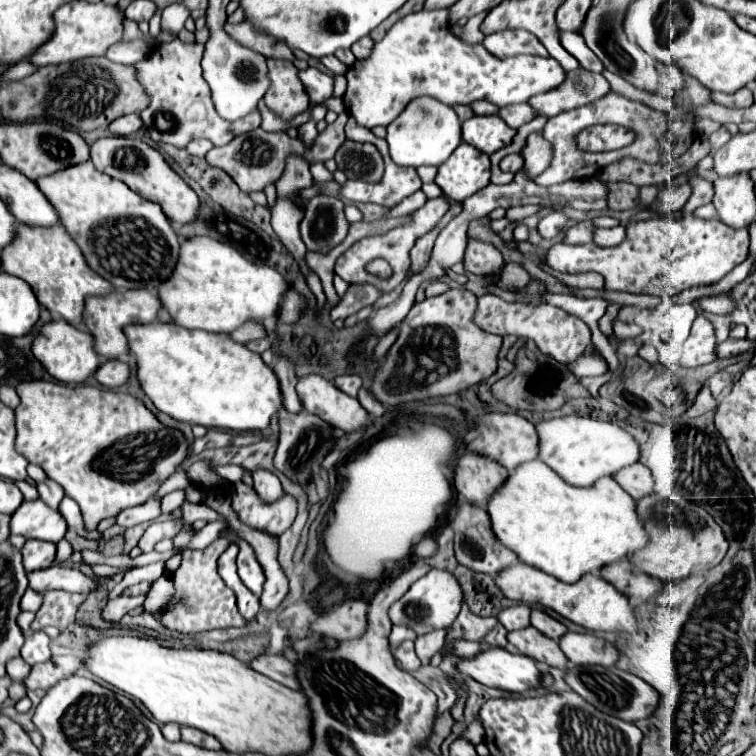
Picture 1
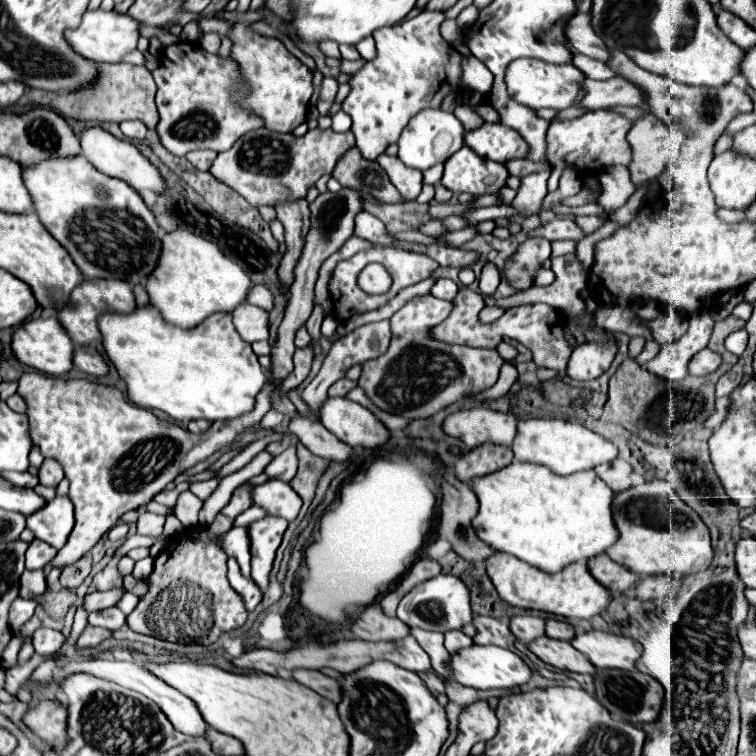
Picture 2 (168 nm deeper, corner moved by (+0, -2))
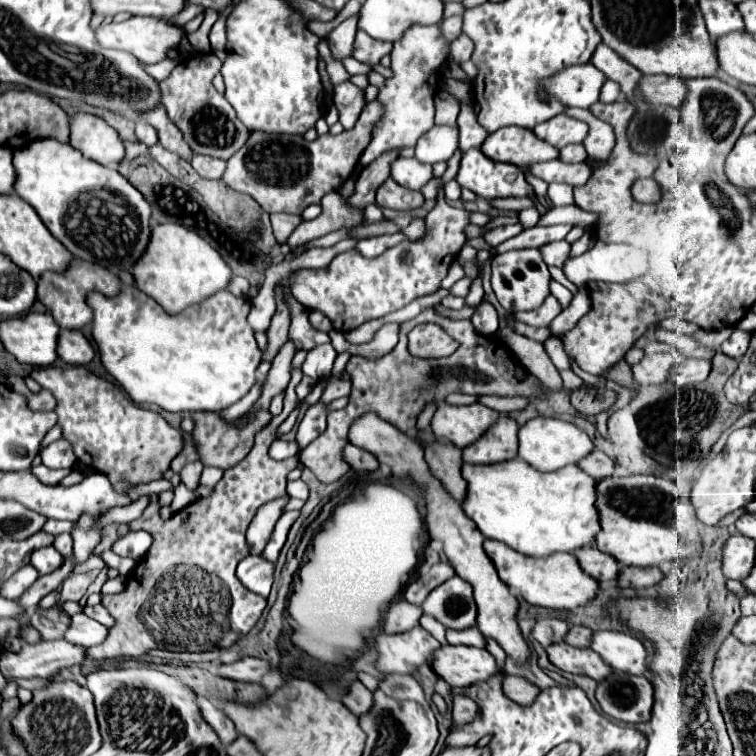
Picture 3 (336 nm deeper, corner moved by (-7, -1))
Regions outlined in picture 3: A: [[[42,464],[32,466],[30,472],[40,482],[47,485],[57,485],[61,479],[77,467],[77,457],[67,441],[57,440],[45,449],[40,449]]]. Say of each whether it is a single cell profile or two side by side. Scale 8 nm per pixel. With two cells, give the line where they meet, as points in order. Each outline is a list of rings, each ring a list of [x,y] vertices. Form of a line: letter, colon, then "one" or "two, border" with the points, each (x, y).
A: two, border (42, 464), (52, 469), (63, 468), (69, 471)

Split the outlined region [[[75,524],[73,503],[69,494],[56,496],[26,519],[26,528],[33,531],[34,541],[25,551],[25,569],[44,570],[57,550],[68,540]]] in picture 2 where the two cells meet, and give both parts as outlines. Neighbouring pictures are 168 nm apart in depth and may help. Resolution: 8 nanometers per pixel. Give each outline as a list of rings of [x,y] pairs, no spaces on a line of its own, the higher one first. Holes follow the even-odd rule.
[[[69,494],[49,500],[26,519],[26,528],[33,531],[35,539],[45,541],[57,550],[65,545],[74,524],[73,503]]]
[[[35,539],[29,543],[28,549],[25,551],[25,569],[44,570],[48,563],[52,562],[56,555],[57,549],[48,546],[45,541]]]

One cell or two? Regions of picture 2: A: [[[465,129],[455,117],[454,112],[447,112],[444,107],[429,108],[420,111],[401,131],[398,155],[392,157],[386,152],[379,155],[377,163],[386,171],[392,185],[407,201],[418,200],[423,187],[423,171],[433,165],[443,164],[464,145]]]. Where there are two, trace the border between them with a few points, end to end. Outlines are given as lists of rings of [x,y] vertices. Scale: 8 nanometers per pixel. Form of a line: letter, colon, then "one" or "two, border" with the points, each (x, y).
A: two, border (397, 156), (408, 166), (418, 168), (422, 172)

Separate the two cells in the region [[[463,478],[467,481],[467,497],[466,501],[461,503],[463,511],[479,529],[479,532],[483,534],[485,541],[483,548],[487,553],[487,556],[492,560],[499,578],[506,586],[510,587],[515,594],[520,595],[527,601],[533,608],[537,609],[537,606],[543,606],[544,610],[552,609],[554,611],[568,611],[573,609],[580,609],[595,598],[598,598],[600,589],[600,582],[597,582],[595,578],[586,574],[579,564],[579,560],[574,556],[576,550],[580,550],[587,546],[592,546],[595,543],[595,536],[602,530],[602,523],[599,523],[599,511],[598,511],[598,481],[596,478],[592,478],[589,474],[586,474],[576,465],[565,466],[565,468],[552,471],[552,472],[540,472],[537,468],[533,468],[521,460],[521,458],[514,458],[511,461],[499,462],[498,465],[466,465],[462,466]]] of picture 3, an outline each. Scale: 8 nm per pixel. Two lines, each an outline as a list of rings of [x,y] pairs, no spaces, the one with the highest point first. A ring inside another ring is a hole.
[[[514,458],[511,461],[499,462],[498,465],[464,464],[462,466],[462,475],[467,481],[468,488],[466,501],[463,501],[461,505],[465,514],[475,522],[479,532],[483,534],[484,538],[499,541],[527,557],[547,558],[551,554],[556,553],[574,553],[576,550],[594,545],[595,536],[602,530],[602,523],[599,523],[598,506],[596,506],[598,504],[598,481],[596,478],[592,478],[589,474],[583,472],[579,466],[569,465],[552,472],[540,472],[537,468],[533,468],[533,466],[521,460],[521,458]]]
[[[485,539],[483,548],[492,560],[502,582],[535,609],[537,606],[543,606],[543,611],[580,609],[598,598],[601,583],[583,571],[574,553],[556,553],[547,558],[531,558],[490,539]]]

